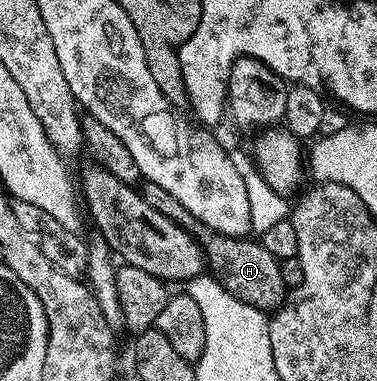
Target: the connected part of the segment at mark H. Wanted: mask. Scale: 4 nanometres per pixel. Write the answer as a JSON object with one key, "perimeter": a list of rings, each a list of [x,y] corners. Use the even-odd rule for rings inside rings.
{"perimeter":[[[144,181],[141,193],[153,210],[159,210],[163,216],[167,216],[189,235],[205,234],[199,242],[208,275],[216,279],[231,296],[264,312],[276,311],[286,303],[287,289],[283,282],[280,261],[264,250],[258,241],[251,242],[252,239],[249,238],[235,239],[222,236],[220,233],[208,232],[206,225],[199,222],[177,198],[172,197],[167,190],[163,190],[155,183]]]}

